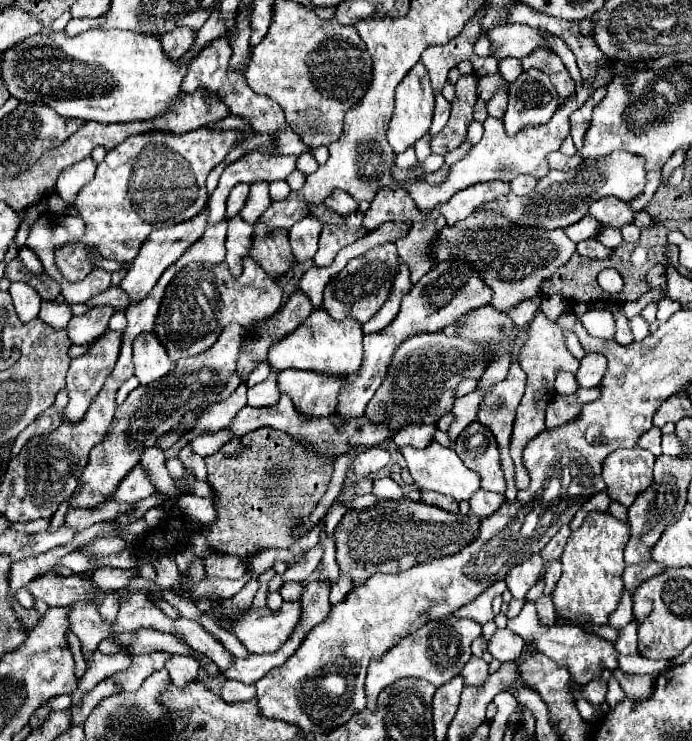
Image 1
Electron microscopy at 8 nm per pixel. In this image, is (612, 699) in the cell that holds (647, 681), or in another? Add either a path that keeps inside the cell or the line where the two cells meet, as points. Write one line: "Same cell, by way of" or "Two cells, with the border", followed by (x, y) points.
Two cells, with the border (612, 677), (615, 677), (619, 681), (621, 688), (623, 688), (624, 693), (626, 694), (626, 697)

